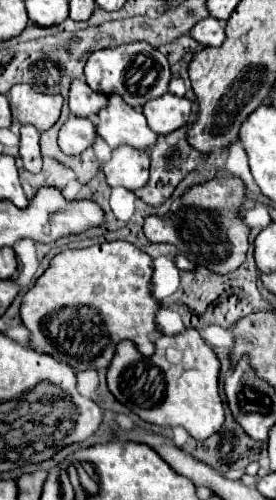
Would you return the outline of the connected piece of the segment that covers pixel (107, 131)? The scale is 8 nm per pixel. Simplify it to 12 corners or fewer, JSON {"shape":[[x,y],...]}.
{"shape":[[118,93],[100,109],[96,133],[112,147],[148,149],[156,133]]}

